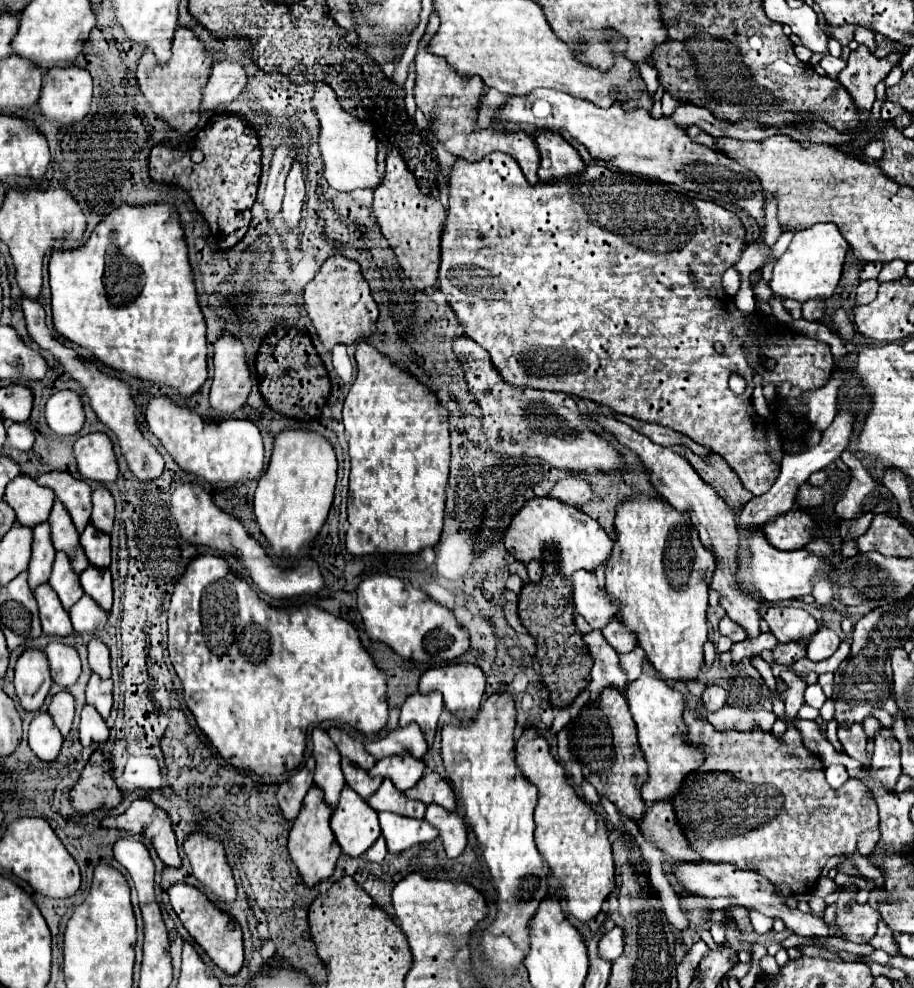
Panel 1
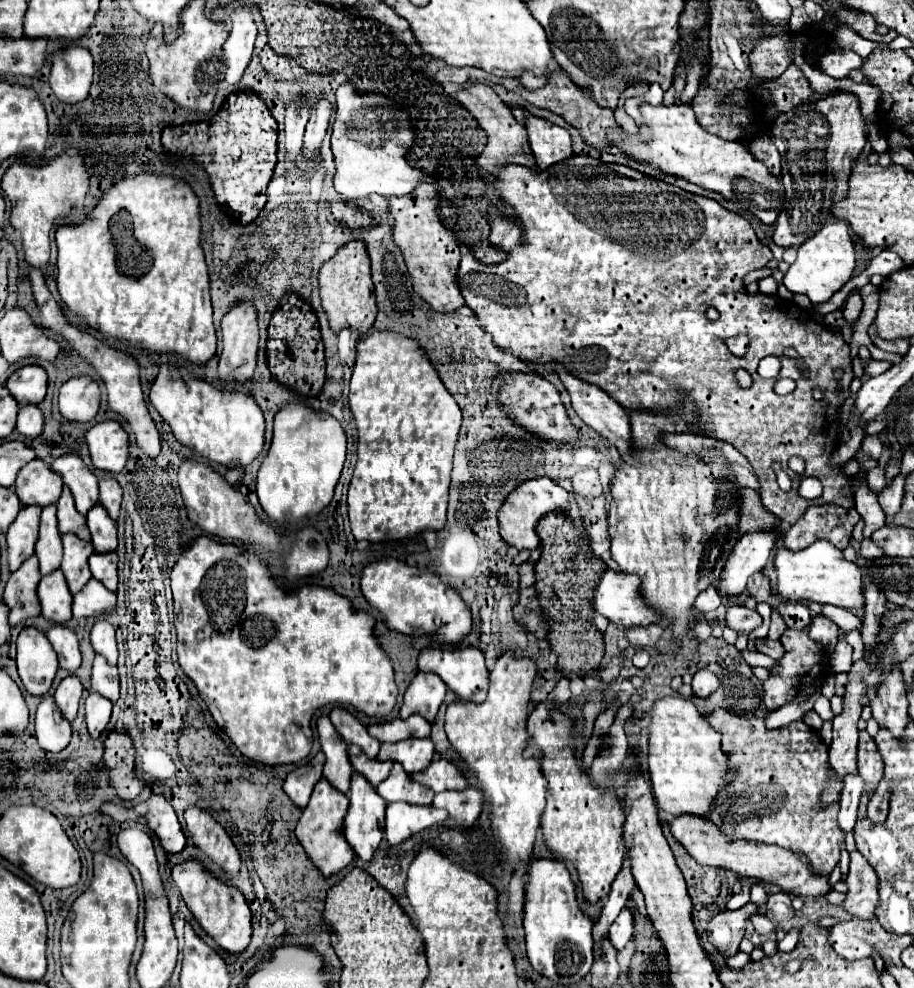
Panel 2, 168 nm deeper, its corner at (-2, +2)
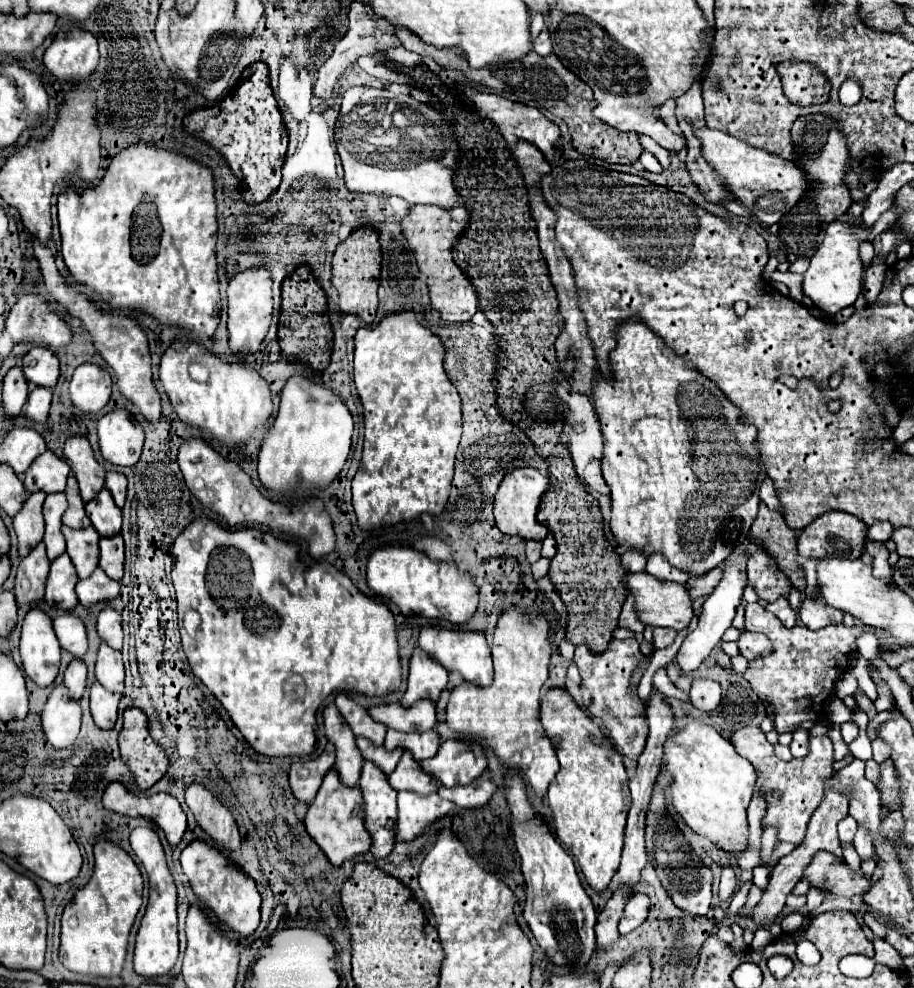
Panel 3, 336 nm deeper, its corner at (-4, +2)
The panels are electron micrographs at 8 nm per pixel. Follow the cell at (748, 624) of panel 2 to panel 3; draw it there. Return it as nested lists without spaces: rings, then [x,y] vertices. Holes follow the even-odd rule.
[[[748,603],[746,605],[746,631],[764,633],[772,641],[774,651],[770,656],[751,661],[748,671],[744,673],[744,679],[752,685],[754,693],[760,699],[772,701],[778,733],[790,733],[790,731],[796,731],[798,725],[804,723],[804,721],[826,721],[826,711],[824,709],[828,705],[828,699],[834,697],[836,679],[850,667],[850,659],[858,651],[856,639],[860,635],[864,635],[868,631],[868,627],[862,625],[862,623],[858,623],[854,627],[846,627],[846,625],[840,623],[840,625],[828,625],[820,631],[810,631],[804,625],[796,625],[796,627],[788,629],[768,609],[760,607],[758,603]]]

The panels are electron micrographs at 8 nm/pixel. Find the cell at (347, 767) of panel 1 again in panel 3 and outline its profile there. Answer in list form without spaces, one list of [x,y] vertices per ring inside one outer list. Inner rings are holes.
[[[358,737],[358,739],[356,739],[356,745],[360,745],[360,751],[362,751],[364,759],[376,763],[386,775],[390,775],[390,773],[396,769],[398,761],[400,761],[400,757],[402,757],[402,753],[404,753],[400,747],[398,747],[398,749],[392,749],[392,751],[384,749],[384,745],[376,747],[376,745],[374,745],[370,739],[366,739],[366,737]]]

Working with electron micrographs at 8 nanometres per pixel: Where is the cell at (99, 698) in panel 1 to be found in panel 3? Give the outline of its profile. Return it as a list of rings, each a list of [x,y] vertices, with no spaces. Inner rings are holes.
[[[102,641],[100,651],[98,651],[98,661],[96,661],[96,679],[114,693],[124,691],[124,663],[122,663],[122,653],[108,647],[108,643]]]

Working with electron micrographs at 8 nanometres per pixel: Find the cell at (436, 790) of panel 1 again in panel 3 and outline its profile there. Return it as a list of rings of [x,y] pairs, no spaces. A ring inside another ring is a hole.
[[[448,739],[432,759],[426,759],[420,765],[444,787],[456,787],[468,785],[480,777],[488,765],[488,759],[484,747],[478,741],[470,743],[462,739]]]

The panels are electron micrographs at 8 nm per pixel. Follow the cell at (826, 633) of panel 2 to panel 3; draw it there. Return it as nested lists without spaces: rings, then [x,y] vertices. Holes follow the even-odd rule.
[[[816,589],[814,599],[804,599],[800,605],[800,619],[808,629],[822,629],[832,623],[842,623],[842,611],[826,605],[820,597],[820,589]]]

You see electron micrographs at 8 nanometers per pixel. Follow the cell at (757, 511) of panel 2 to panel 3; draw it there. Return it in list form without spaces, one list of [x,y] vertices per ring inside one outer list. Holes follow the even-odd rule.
[[[760,503],[760,511],[752,525],[750,537],[754,543],[760,543],[776,559],[776,565],[790,577],[796,589],[800,591],[806,589],[806,575],[802,565],[798,563],[796,531],[786,525],[780,513],[770,511],[764,503]]]

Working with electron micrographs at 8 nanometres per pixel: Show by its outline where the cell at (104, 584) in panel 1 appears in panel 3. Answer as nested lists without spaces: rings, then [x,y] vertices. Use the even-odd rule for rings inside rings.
[[[122,535],[102,537],[100,539],[100,567],[108,577],[120,581],[124,567],[124,539]]]

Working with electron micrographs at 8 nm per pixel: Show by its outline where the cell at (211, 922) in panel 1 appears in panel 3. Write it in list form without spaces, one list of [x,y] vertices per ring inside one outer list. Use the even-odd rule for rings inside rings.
[[[198,839],[186,845],[186,849],[180,855],[180,863],[182,863],[182,871],[190,879],[194,893],[218,915],[220,921],[228,923],[240,935],[250,935],[256,931],[256,927],[260,923],[262,899],[260,899],[256,883],[250,875],[246,875],[236,865],[232,865],[218,849],[210,847],[204,841],[198,841]]]

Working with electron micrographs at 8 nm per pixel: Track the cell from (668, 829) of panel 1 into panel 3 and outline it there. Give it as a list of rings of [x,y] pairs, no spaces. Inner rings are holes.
[[[820,851],[814,861],[806,867],[804,879],[810,879],[812,885],[824,885],[826,891],[834,895],[864,895],[870,891],[872,881],[862,873],[862,869],[852,871],[842,857],[836,857],[828,851]]]

